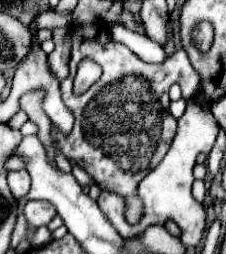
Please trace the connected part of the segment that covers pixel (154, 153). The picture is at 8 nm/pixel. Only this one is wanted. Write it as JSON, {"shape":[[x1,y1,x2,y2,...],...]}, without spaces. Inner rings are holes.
{"shape":[[99,22,73,28,69,66,69,76,61,82,61,98,75,114,75,126,67,136,59,134,59,128,55,128,59,152,81,166,105,190,123,194,127,198,127,214,131,214,127,216,127,222,139,222,141,204,135,190,139,182,163,160,177,130,177,120,169,114,169,86,177,80,199,82,201,78,191,66,183,48,179,48,163,64,147,64,127,46,111,40,109,30],[83,58,97,60,97,64,103,68,103,76,87,90,87,94,75,96,71,92,71,84,75,66]]}

